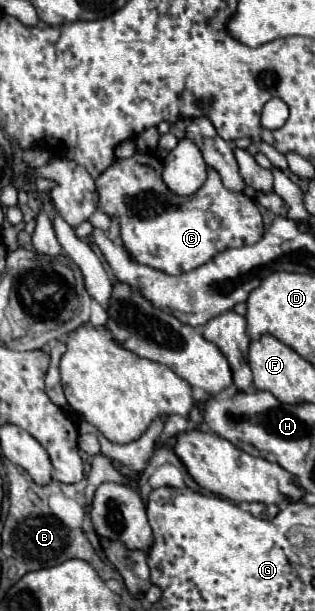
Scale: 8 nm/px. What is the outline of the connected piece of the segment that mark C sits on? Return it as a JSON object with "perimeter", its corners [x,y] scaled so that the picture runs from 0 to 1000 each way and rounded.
{"perimeter":[[[432,247],[406,260],[368,260],[317,290],[305,290],[311,342],[349,358],[375,358],[381,391],[444,434],[470,434],[533,450],[571,450],[648,434],[724,404],[775,404],[825,394],[838,365],[813,332],[775,316],[724,313],[673,273],[660,277],[648,303],[603,326],[559,326],[514,296],[514,280],[476,270],[489,264],[495,254]]]}

